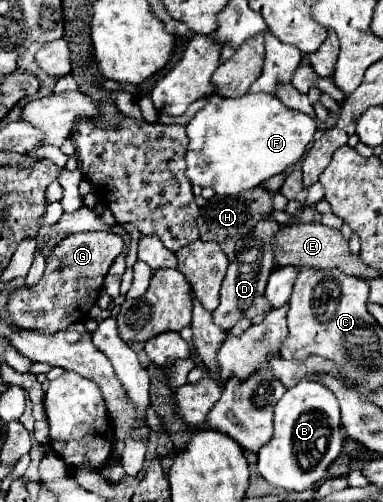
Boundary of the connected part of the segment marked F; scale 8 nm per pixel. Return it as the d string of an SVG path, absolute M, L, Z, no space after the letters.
M247 93L237 99L211 99L187 123L187 177L193 185L213 187L217 195L249 191L295 165L315 131L309 115L285 107L277 97Z

